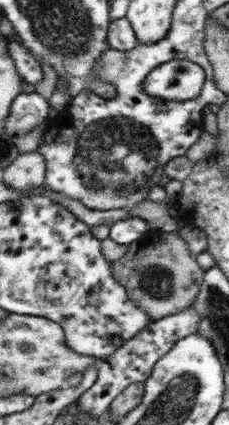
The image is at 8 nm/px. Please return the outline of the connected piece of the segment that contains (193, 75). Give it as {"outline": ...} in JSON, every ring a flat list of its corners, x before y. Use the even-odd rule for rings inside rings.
{"outline":[[170,60,151,70,144,81,144,92,147,95,158,97,162,100,186,101,199,96,201,89,203,89,205,78,206,75,201,66,189,60]]}

